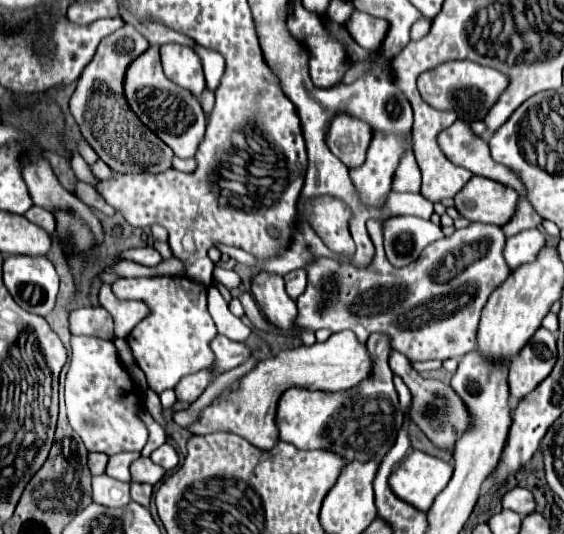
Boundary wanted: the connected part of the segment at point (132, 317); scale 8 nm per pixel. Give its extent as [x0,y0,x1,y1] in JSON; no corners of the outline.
[98,284,148,338]

